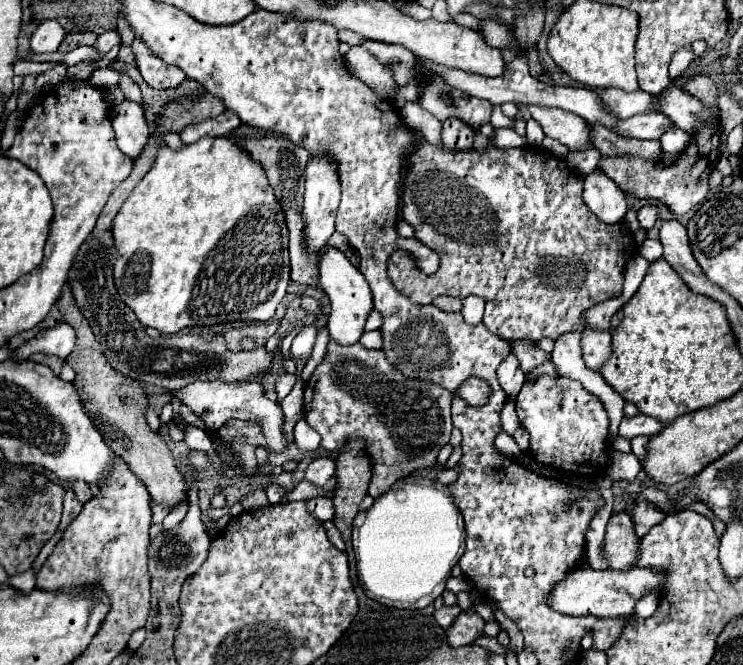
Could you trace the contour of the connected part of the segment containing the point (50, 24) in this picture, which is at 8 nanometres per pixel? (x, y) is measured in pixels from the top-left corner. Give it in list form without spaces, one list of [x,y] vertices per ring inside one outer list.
[[[49,19],[49,21],[43,21],[37,31],[33,33],[31,37],[31,49],[35,53],[55,53],[61,45],[61,41],[65,39],[65,31],[63,27],[55,21],[55,19]]]

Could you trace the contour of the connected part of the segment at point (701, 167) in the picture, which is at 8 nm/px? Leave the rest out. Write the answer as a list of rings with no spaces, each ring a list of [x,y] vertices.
[[[705,125],[693,135],[689,147],[681,153],[679,161],[671,167],[661,169],[657,163],[643,161],[643,159],[607,159],[607,157],[603,157],[601,171],[607,173],[625,193],[631,193],[641,199],[657,199],[661,205],[667,205],[675,215],[683,215],[689,209],[693,209],[697,203],[701,203],[705,199],[705,195],[709,193],[707,177],[715,169],[717,157],[719,157],[719,127]]]

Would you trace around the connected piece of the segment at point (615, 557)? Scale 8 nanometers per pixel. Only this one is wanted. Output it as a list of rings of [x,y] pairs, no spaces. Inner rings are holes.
[[[617,513],[609,519],[605,533],[605,553],[609,557],[611,569],[633,567],[639,559],[641,539],[633,531],[633,521],[627,513]]]

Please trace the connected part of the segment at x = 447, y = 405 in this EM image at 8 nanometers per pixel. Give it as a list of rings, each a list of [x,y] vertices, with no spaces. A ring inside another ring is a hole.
[[[331,339],[331,341],[329,341],[327,357],[325,357],[323,363],[315,369],[315,373],[311,375],[311,379],[309,379],[307,385],[309,385],[311,389],[305,389],[305,407],[303,407],[303,413],[305,413],[305,419],[309,421],[309,425],[321,435],[321,447],[323,447],[325,451],[329,451],[329,453],[337,453],[337,451],[341,451],[341,449],[347,445],[349,439],[359,439],[359,441],[363,441],[365,453],[369,455],[369,459],[373,461],[373,467],[375,467],[375,469],[373,469],[373,479],[371,479],[371,485],[369,485],[369,495],[373,495],[373,497],[379,497],[381,493],[385,493],[399,477],[405,477],[405,475],[409,475],[409,473],[413,473],[413,471],[417,471],[417,469],[433,467],[435,461],[437,461],[439,449],[441,449],[445,443],[449,443],[449,435],[451,435],[451,429],[453,429],[453,425],[451,425],[451,395],[449,395],[449,391],[445,391],[443,387],[433,385],[433,383],[425,383],[425,381],[417,381],[417,379],[413,379],[413,381],[411,381],[411,379],[405,379],[393,365],[387,363],[387,359],[385,359],[385,355],[383,355],[381,349],[365,349],[365,347],[361,347],[359,343],[357,343],[357,345],[343,347],[343,345],[337,345],[337,343]]]

